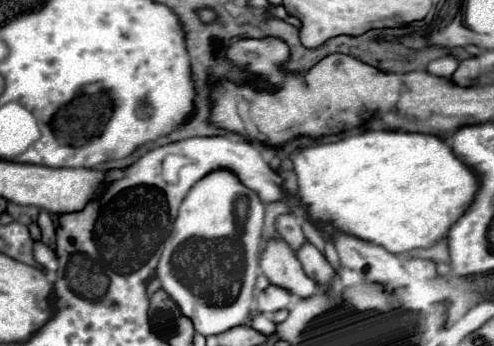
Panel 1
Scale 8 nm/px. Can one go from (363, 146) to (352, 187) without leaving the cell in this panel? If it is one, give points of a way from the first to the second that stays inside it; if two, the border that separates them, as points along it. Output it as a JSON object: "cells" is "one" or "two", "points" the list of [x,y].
{"cells":"one","points":[[349,166]]}

